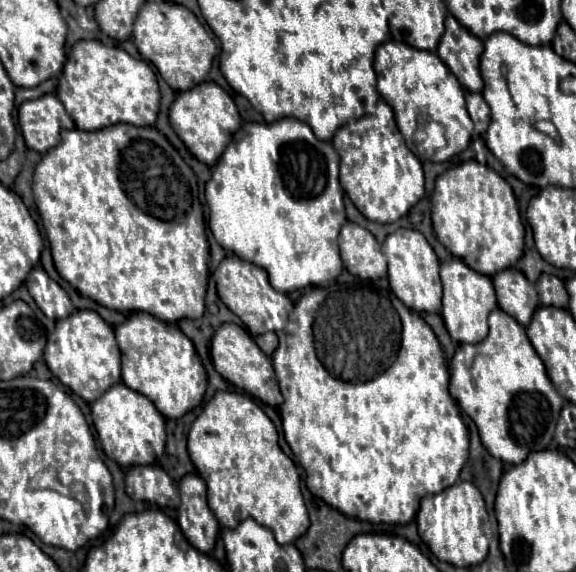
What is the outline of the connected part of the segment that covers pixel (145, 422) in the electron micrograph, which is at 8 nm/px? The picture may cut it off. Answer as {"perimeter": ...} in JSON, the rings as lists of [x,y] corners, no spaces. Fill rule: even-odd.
{"perimeter":[[[124,382],[110,386],[96,402],[92,402],[92,420],[102,444],[102,450],[108,458],[116,460],[120,466],[144,466],[154,464],[166,444],[166,428],[164,416],[156,410],[156,406],[136,390],[130,390]]]}

